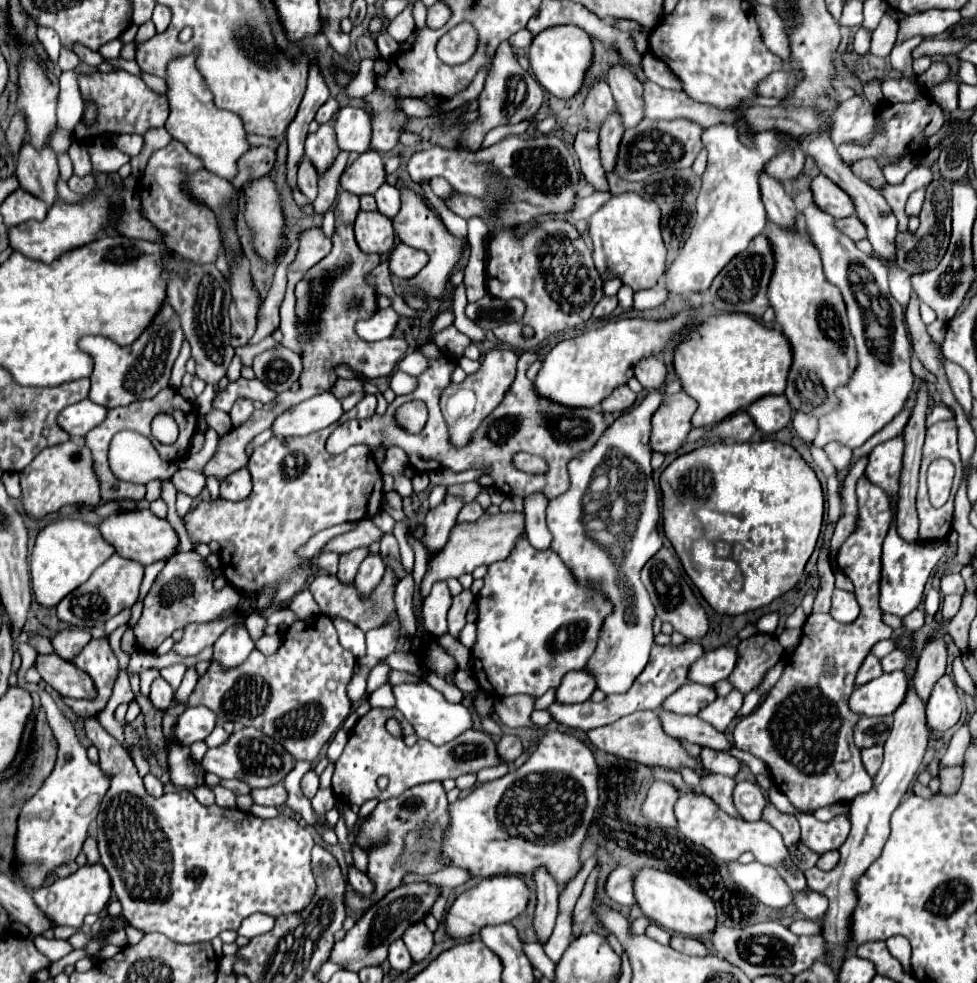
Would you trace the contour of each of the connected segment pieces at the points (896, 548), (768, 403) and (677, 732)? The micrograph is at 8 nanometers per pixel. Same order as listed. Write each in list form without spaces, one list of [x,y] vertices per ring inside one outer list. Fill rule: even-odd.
[[[890,499],[890,511],[892,511],[892,523],[888,529],[888,535],[884,539],[884,549],[882,549],[882,579],[880,579],[880,609],[884,613],[894,613],[898,617],[908,615],[912,609],[918,607],[918,603],[922,601],[922,593],[924,593],[924,585],[930,577],[930,573],[934,571],[934,567],[940,563],[940,557],[946,551],[946,545],[938,547],[938,549],[926,549],[914,543],[904,541],[898,531],[896,531],[896,503]]]
[[[772,395],[754,401],[754,405],[748,407],[748,413],[752,415],[756,427],[762,429],[766,435],[770,435],[776,433],[782,425],[788,425],[792,417],[792,407],[788,405],[788,399],[784,395]]]
[[[660,711],[660,719],[664,725],[664,731],[672,737],[680,737],[688,743],[696,745],[706,745],[716,751],[730,751],[732,745],[726,739],[724,733],[716,731],[712,725],[702,721],[696,715],[674,715],[674,713],[664,713]]]

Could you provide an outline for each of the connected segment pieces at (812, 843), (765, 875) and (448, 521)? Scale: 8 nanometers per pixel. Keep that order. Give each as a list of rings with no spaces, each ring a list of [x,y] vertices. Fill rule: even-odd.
[[[800,813],[798,823],[802,827],[802,843],[816,853],[826,853],[826,851],[838,849],[850,833],[848,815],[838,815],[832,821],[822,823],[814,815]]]
[[[754,861],[750,865],[730,863],[728,873],[738,885],[742,885],[748,893],[752,893],[760,903],[772,909],[784,909],[792,905],[792,889],[776,873],[776,869],[768,869],[766,865]]]
[[[446,495],[438,507],[428,511],[424,521],[426,533],[422,537],[428,553],[436,553],[444,547],[444,543],[448,541],[448,533],[456,523],[456,517],[462,507],[464,507],[464,501],[460,501],[456,495]]]

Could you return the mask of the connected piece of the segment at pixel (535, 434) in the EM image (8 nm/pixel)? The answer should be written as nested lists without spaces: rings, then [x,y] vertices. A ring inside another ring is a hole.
[[[442,353],[438,359],[428,359],[428,369],[418,375],[418,385],[408,395],[398,395],[386,409],[384,415],[372,415],[370,419],[354,419],[340,423],[332,435],[326,441],[326,449],[330,453],[342,453],[350,445],[366,443],[372,452],[383,447],[400,447],[408,453],[410,467],[416,473],[428,473],[442,469],[450,471],[464,471],[464,469],[488,469],[488,475],[496,479],[496,489],[504,493],[506,497],[518,495],[528,497],[532,493],[542,493],[546,499],[554,499],[568,491],[570,479],[568,479],[568,461],[578,455],[584,449],[592,449],[592,445],[598,441],[598,437],[604,433],[606,425],[602,421],[602,413],[596,413],[592,409],[566,409],[562,405],[554,405],[552,401],[544,401],[534,393],[532,381],[526,377],[526,369],[536,361],[536,353],[522,353],[518,361],[518,375],[514,383],[510,385],[508,393],[504,395],[502,403],[482,421],[480,429],[476,429],[476,437],[472,437],[472,445],[456,447],[450,443],[448,430],[440,409],[440,395],[450,385],[452,371],[456,369],[456,361]],[[410,399],[422,399],[428,410],[426,425],[418,435],[408,435],[402,429],[398,429],[394,421],[394,411]],[[516,451],[528,451],[532,455],[540,455],[548,461],[550,471],[546,475],[526,475],[518,469],[514,469],[512,455]]]

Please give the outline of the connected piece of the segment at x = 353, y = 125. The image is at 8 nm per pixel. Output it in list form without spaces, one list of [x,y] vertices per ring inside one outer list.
[[[342,107],[336,119],[336,135],[338,135],[338,147],[342,151],[358,151],[364,153],[370,149],[370,137],[372,137],[372,121],[370,113],[360,107]]]

